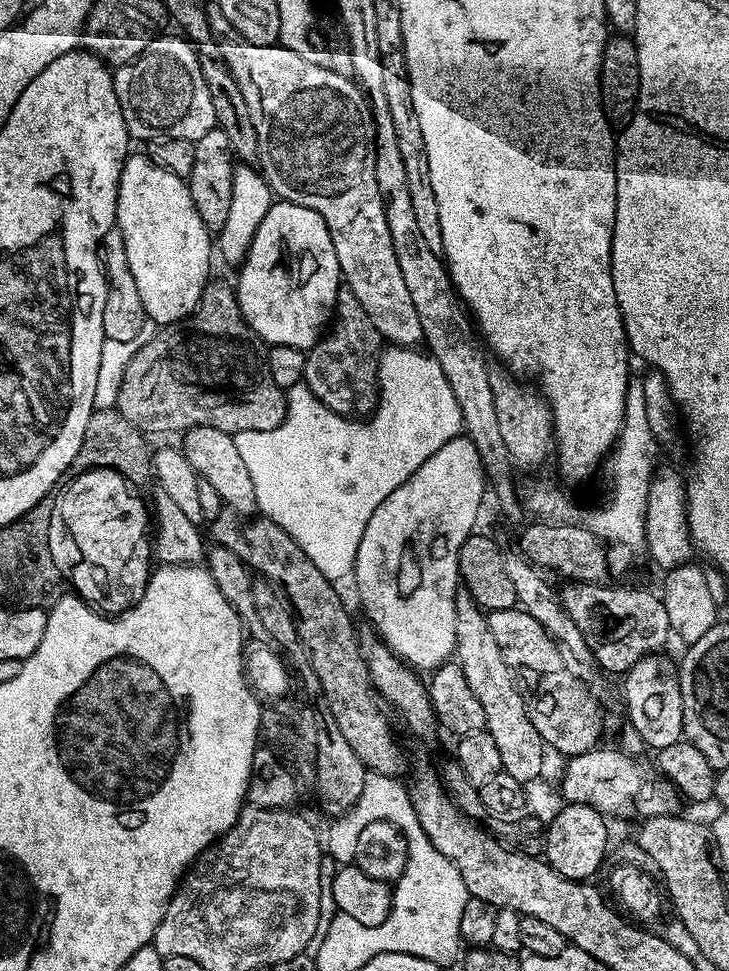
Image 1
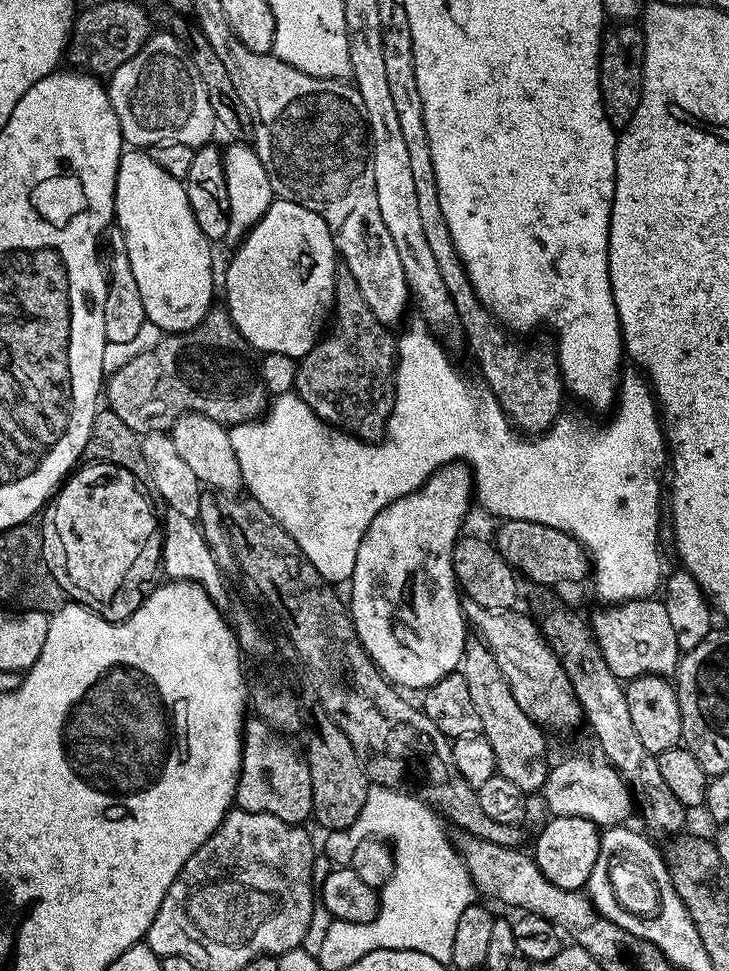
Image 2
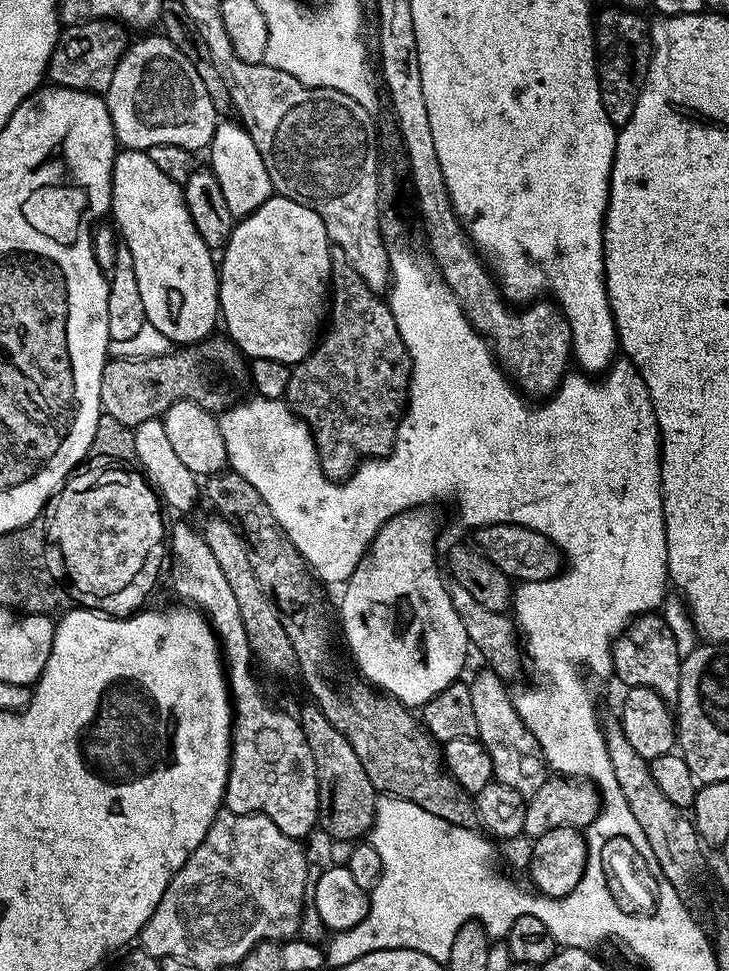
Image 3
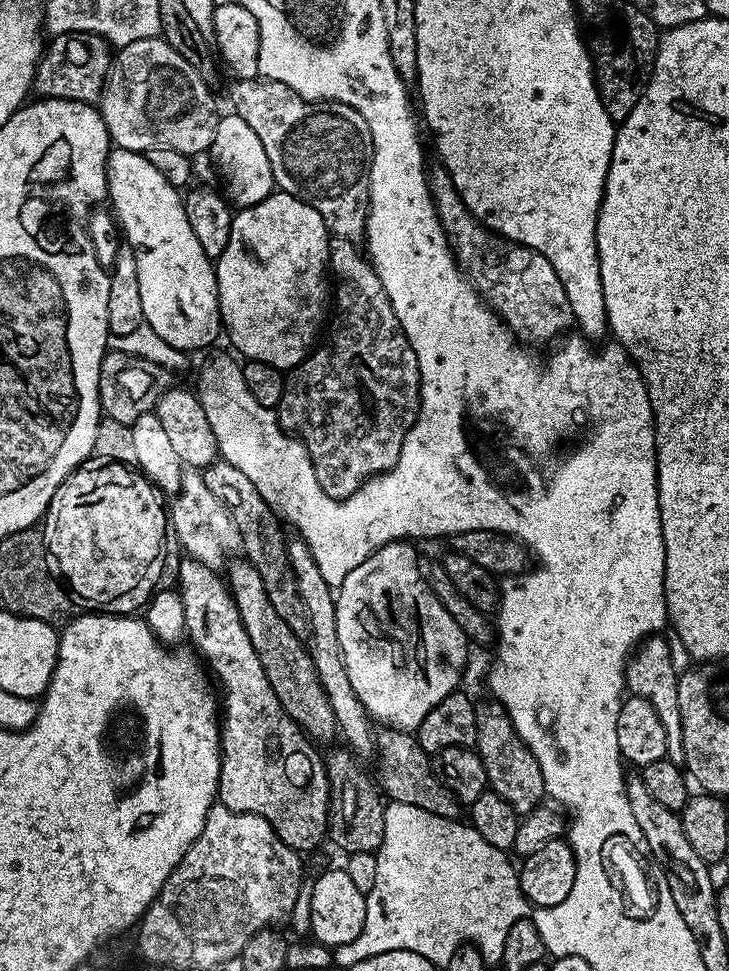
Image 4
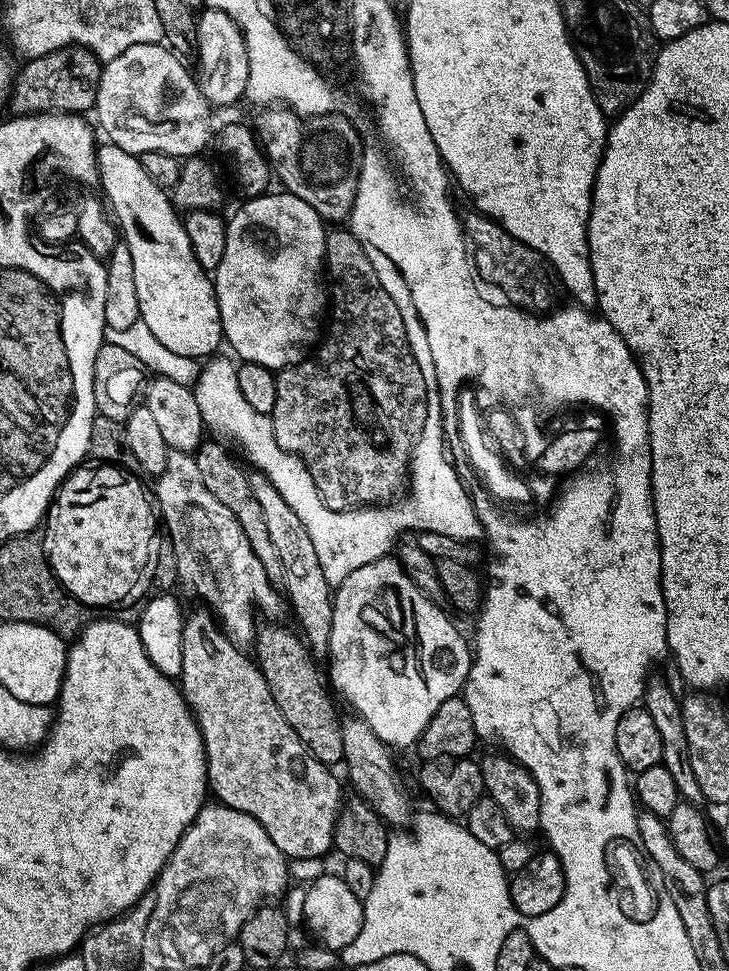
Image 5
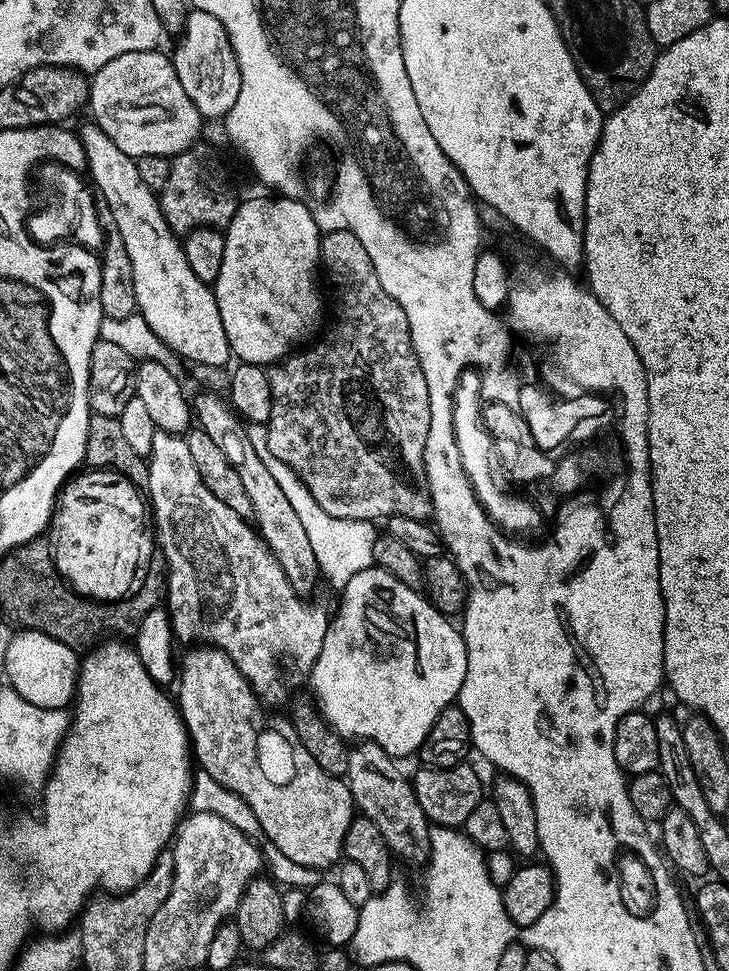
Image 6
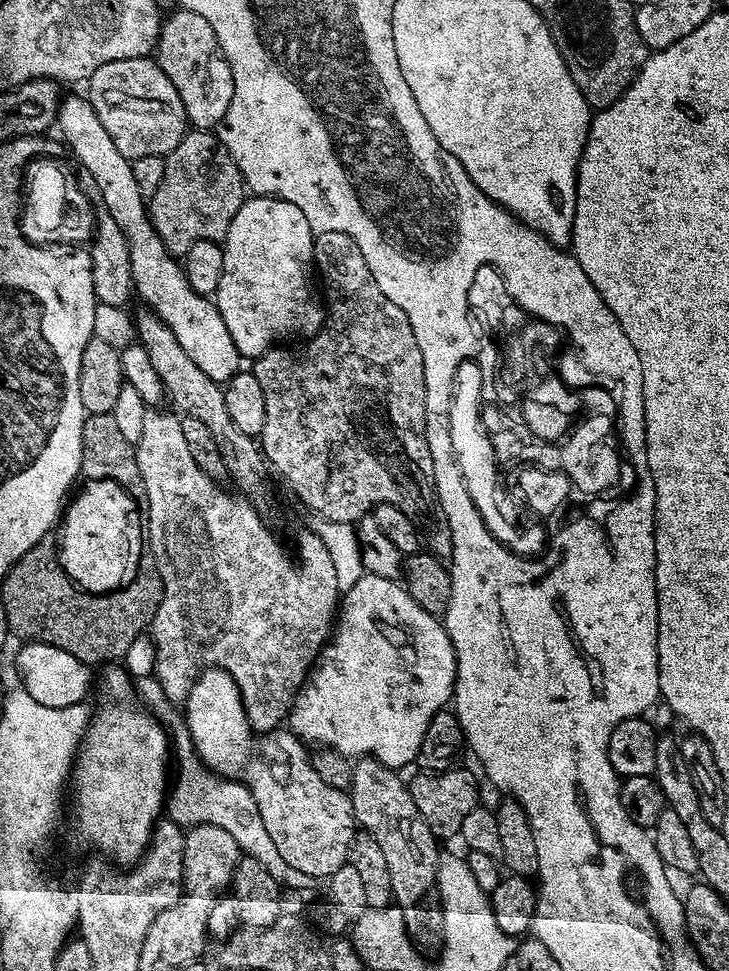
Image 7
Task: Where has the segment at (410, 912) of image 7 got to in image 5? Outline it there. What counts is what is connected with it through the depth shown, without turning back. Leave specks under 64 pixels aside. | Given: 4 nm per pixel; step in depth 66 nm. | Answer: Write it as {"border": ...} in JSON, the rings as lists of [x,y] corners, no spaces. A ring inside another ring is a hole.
{"border":[[[352,714],[341,719],[342,726],[342,761],[343,767],[348,767],[348,780],[352,783],[352,788],[357,797],[365,800],[372,809],[377,812],[385,825],[393,829],[400,830],[411,821],[414,815],[414,807],[408,801],[408,792],[400,782],[400,776],[396,773],[396,764],[392,761],[393,753],[387,744],[378,738],[366,726],[366,722],[359,716]],[[392,755],[392,756],[391,756]],[[393,824],[393,825],[392,825]]]}

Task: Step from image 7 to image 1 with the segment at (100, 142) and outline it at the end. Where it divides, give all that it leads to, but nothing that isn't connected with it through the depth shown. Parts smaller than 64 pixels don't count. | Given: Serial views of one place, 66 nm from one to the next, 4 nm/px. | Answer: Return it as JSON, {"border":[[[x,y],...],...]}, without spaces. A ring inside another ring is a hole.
{"border":[[[147,154],[129,155],[120,171],[115,227],[119,239],[124,241],[126,262],[130,266],[130,274],[134,274],[134,283],[138,285],[145,317],[151,323],[153,320],[156,326],[187,318],[198,306],[204,287],[210,283],[208,271],[212,268],[212,256],[214,260],[214,240],[202,218],[198,218],[198,210],[185,177],[170,174],[170,170],[162,170],[162,166],[158,166]]]}

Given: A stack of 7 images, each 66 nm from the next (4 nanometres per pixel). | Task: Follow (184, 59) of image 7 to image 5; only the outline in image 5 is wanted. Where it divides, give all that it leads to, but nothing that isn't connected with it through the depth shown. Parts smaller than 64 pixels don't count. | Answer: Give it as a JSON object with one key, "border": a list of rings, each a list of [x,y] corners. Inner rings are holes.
{"border":[[[205,7],[197,15],[195,60],[194,76],[209,104],[220,109],[234,103],[235,100],[245,99],[244,91],[250,74],[246,42],[244,31],[236,25],[234,18],[230,18],[230,14],[217,8]]]}

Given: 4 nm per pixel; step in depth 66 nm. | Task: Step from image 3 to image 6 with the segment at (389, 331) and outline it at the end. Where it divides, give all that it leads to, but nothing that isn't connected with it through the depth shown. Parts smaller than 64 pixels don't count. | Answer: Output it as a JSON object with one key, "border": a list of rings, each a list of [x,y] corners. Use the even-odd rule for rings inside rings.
{"border":[[[334,230],[323,233],[320,237],[320,263],[322,272],[328,275],[328,284],[332,287],[332,300],[336,303],[336,321],[328,333],[325,331],[320,339],[303,350],[293,351],[292,355],[277,360],[267,369],[270,380],[270,418],[268,429],[268,449],[274,458],[286,462],[298,474],[298,478],[310,490],[314,502],[326,510],[334,518],[343,520],[379,521],[390,516],[405,516],[415,520],[427,521],[432,514],[432,499],[428,493],[428,479],[424,473],[424,451],[426,450],[426,434],[430,434],[430,393],[426,390],[426,374],[422,374],[422,366],[418,362],[418,354],[410,338],[410,322],[406,322],[406,310],[382,290],[382,282],[378,282],[378,274],[374,270],[374,262],[370,262],[370,254],[366,254],[366,246],[354,238],[346,230]]]}

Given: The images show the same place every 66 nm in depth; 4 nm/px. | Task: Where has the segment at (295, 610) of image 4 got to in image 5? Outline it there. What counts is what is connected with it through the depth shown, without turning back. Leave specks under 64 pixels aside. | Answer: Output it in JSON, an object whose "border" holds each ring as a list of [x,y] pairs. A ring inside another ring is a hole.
{"border":[[[208,438],[194,451],[198,474],[202,477],[202,486],[206,486],[206,490],[210,490],[210,494],[214,494],[214,498],[218,498],[218,502],[222,502],[222,506],[226,506],[226,510],[230,510],[230,514],[238,518],[238,526],[242,526],[242,534],[246,534],[254,554],[258,556],[258,562],[262,562],[266,570],[268,579],[273,582],[279,581],[281,574],[278,553],[270,543],[270,534],[266,530],[266,517],[262,514],[262,506],[258,506],[258,498],[254,498],[254,490],[250,490],[248,472],[240,469],[241,461],[239,459],[236,461],[220,444],[223,443],[219,439]]]}

